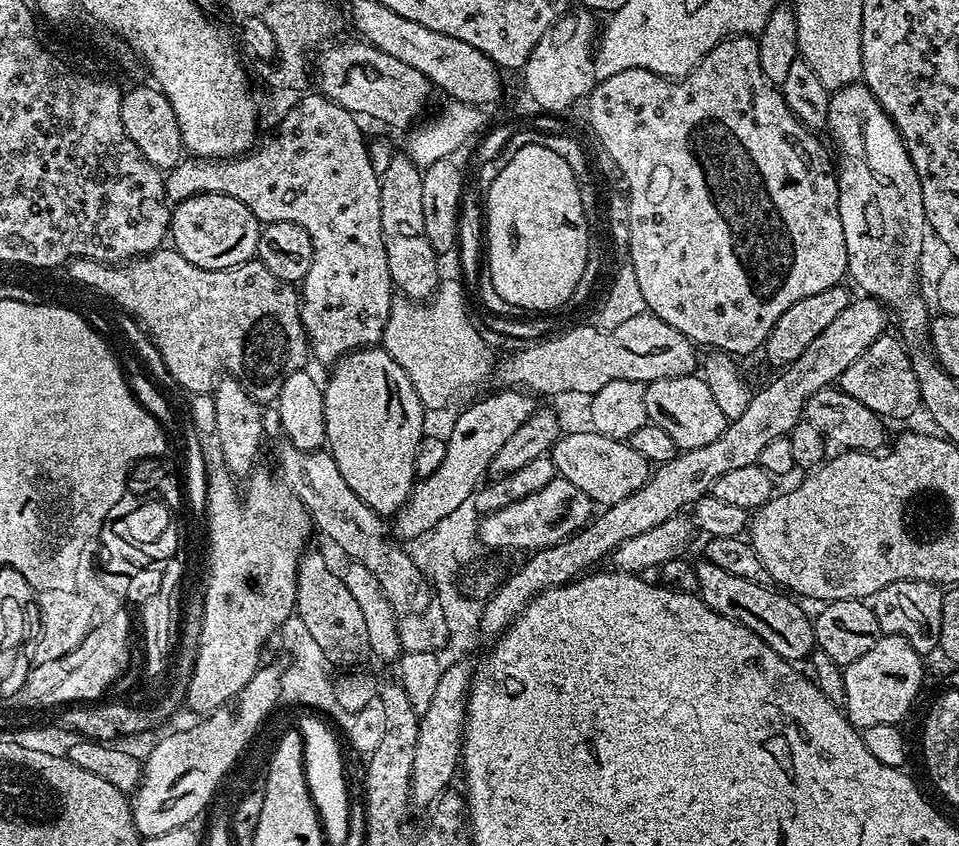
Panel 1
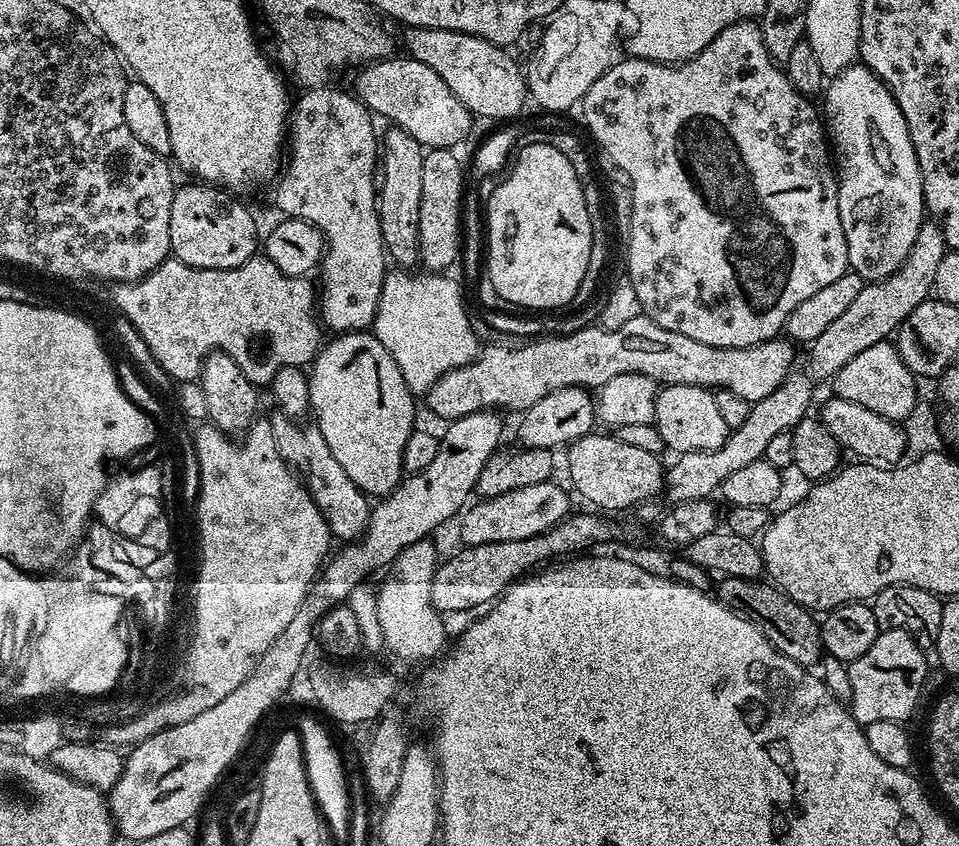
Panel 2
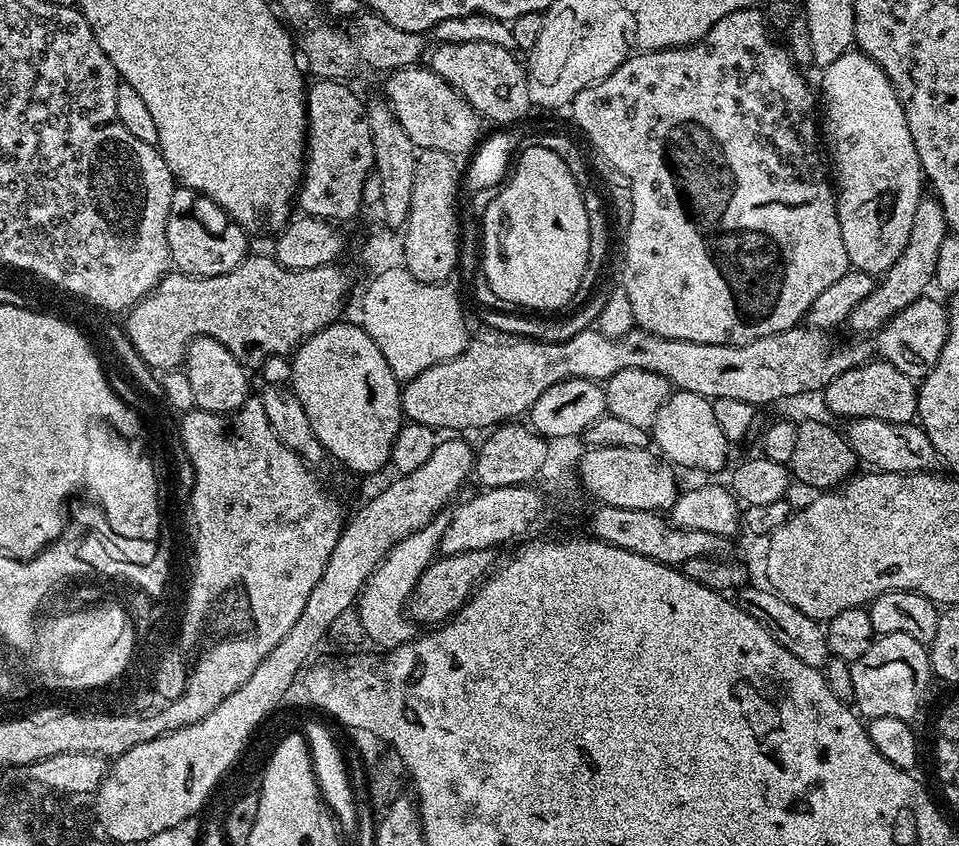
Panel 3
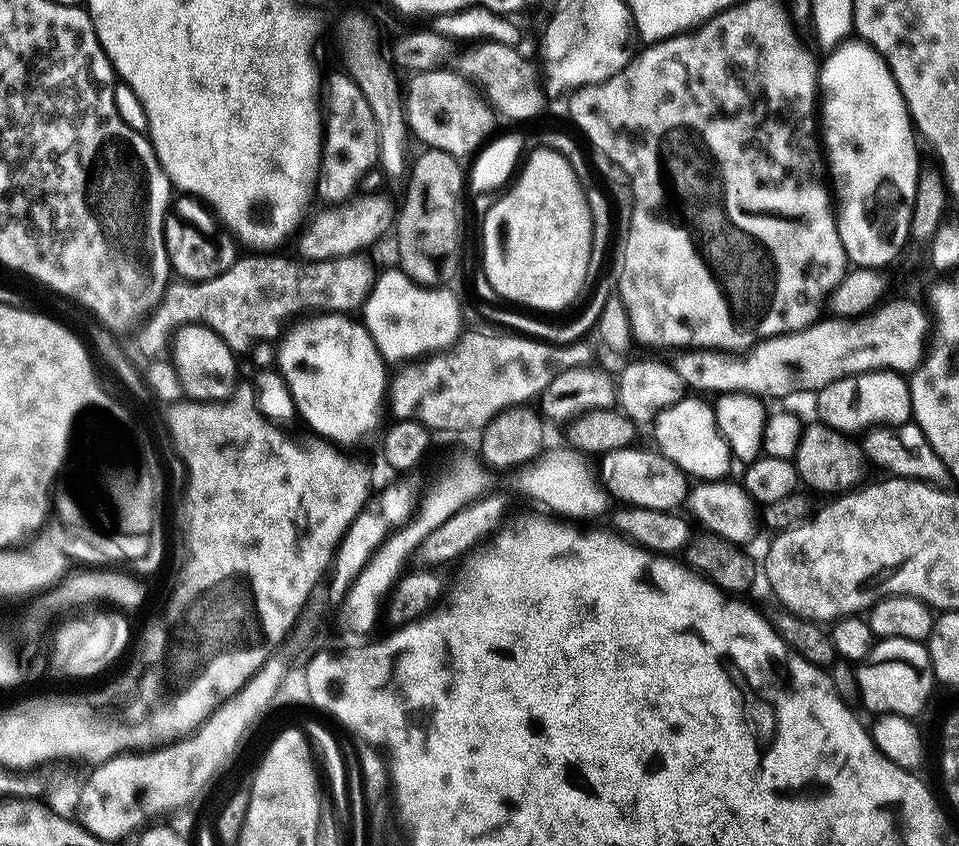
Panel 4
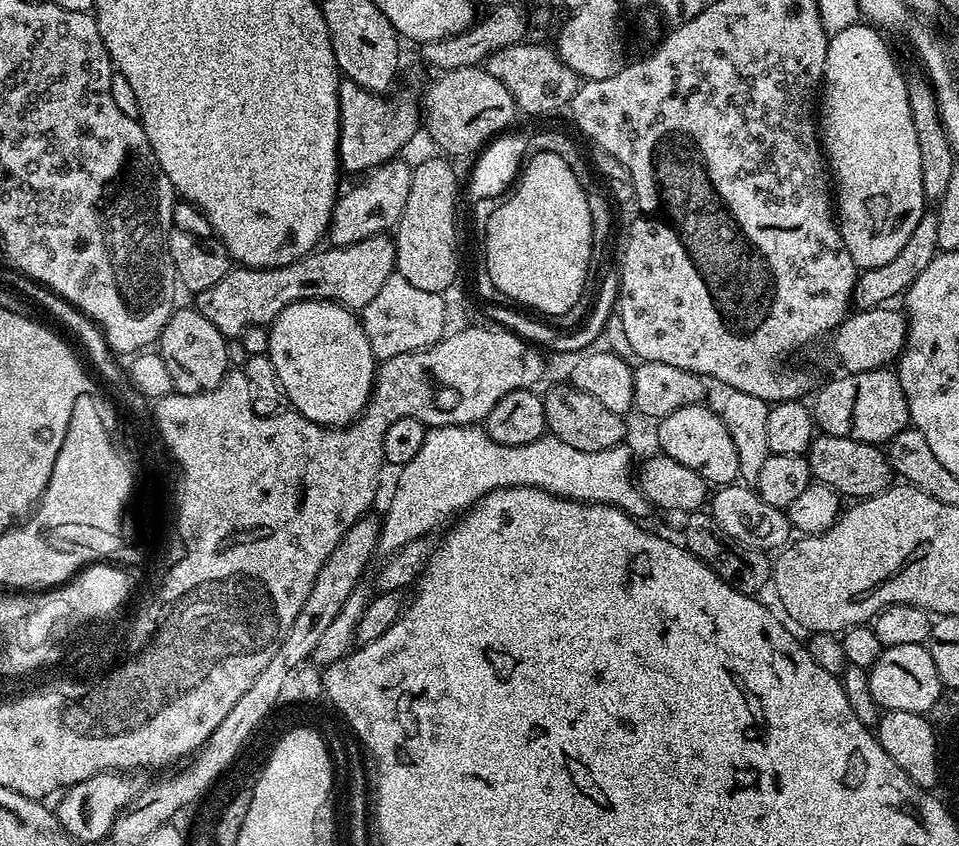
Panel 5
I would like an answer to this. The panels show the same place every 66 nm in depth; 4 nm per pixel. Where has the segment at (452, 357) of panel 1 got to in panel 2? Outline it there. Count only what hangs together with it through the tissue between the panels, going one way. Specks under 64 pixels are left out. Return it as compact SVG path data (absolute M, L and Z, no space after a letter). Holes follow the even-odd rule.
M402 268L394 270L384 277L372 332L394 358L408 389L422 396L442 374L477 359L480 345L456 279L445 273L418 277Z

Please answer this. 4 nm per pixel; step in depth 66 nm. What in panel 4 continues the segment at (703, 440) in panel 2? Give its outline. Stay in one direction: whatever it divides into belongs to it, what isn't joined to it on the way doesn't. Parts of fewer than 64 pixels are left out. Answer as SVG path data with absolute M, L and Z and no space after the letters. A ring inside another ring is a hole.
M692 394L685 395L684 399L662 410L656 416L650 431L656 435L655 447L658 451L666 458L670 458L670 462L678 465L685 476L700 482L723 480L729 475L728 471L734 467L732 451L726 438L722 438L718 430L715 407L704 400L707 399L697 398Z

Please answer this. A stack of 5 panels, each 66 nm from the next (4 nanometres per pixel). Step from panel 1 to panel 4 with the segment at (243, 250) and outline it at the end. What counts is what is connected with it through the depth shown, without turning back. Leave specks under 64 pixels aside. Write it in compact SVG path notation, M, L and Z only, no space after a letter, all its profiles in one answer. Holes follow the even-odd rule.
M192 198L187 202L189 204L177 203L175 214L169 214L164 220L164 241L170 266L173 273L184 282L218 278L218 274L230 270L230 266L238 259L237 241L227 231L222 230L213 213L206 210L201 201Z

